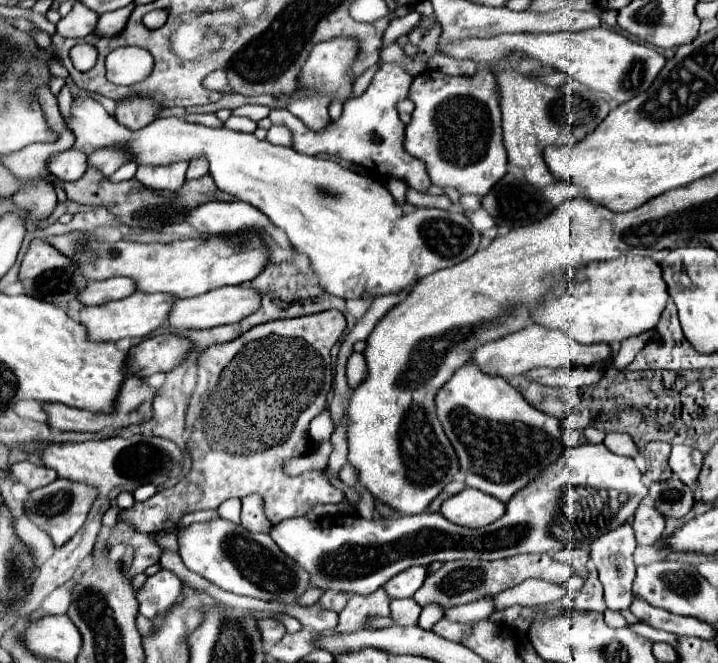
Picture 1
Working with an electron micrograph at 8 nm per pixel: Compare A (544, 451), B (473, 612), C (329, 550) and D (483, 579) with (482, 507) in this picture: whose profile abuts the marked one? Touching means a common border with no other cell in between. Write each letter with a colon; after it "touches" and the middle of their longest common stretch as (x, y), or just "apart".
A: touches (486, 493)
B: apart
C: touches (472, 527)
D: apart

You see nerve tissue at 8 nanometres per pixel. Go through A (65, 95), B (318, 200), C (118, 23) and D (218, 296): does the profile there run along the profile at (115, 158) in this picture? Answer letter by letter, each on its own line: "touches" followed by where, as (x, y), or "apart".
A: apart
B: touches (112, 148)
C: apart
D: apart

